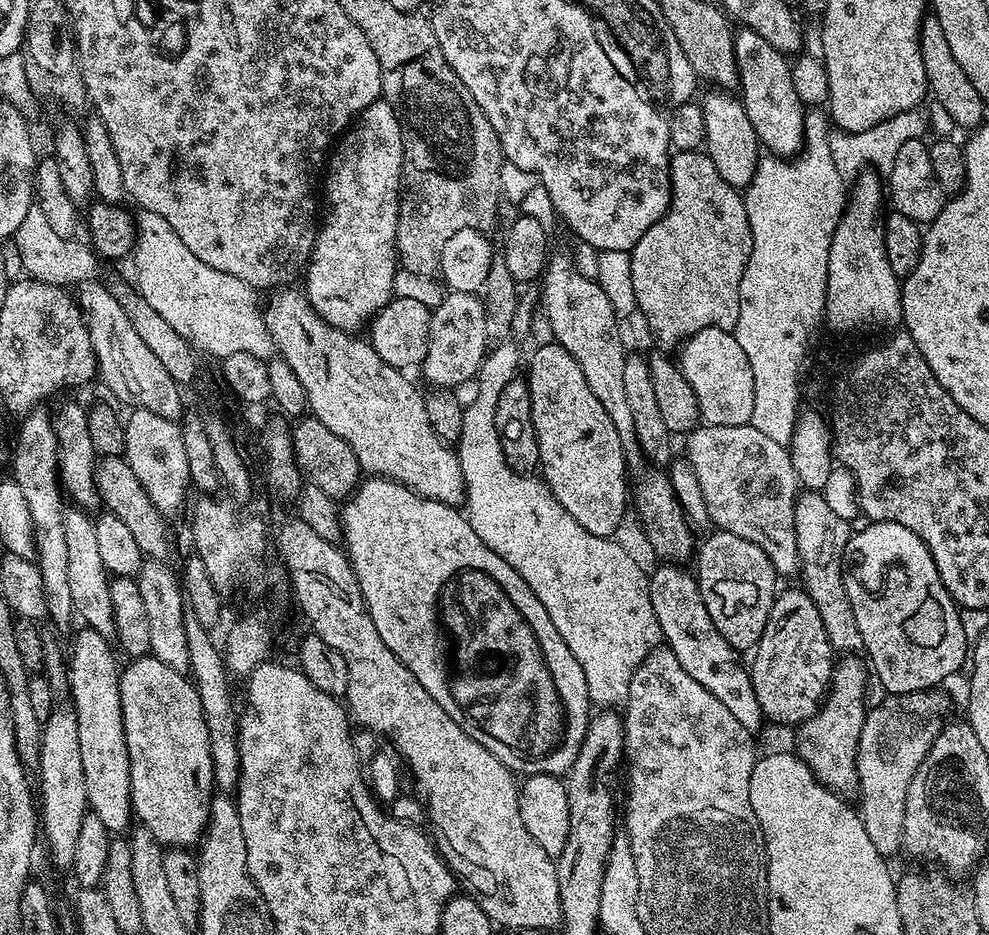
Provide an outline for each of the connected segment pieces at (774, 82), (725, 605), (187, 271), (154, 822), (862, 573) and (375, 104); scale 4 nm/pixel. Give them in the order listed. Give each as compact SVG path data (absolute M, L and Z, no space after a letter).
M741 27L735 33L732 49L740 75L738 96L750 118L750 126L754 126L756 139L773 156L795 156L804 147L806 106L794 90L789 57L774 50L774 46L770 46L762 34L754 34L754 30L746 27Z
M712 530L704 545L701 548L699 545L695 553L695 564L694 575L700 586L702 602L706 602L706 610L714 621L714 626L718 626L718 634L722 634L722 638L726 638L726 642L730 642L732 648L755 649L756 643L762 638L762 630L766 630L766 618L778 595L778 587L776 588L778 575L766 552L752 542L738 537L737 534Z
M141 211L134 220L134 245L132 259L134 258L134 284L138 293L149 303L153 310L163 316L184 338L195 353L211 353L217 360L223 360L234 352L248 352L256 357L268 360L276 353L276 342L273 334L264 322L264 313L257 291L242 282L232 274L222 270L215 270L208 266L195 254L187 249L178 234L164 221L161 216L153 212Z
M137 656L128 665L123 665L120 701L130 758L132 811L135 819L150 830L163 846L187 849L192 846L188 844L199 845L208 826L214 783L207 722L195 684L185 673L166 666L166 662L158 662L156 656Z
M885 520L865 525L861 532L853 531L849 535L844 551L844 585L846 594L850 594L850 606L854 606L858 630L862 630L864 652L870 661L871 671L875 679L876 676L880 679L881 686L885 688L883 691L894 696L935 689L963 664L965 667L970 656L970 636L968 640L964 633L964 624L960 621L961 609L946 586L942 586L934 558L926 542L922 542L914 530L906 530L906 526L898 522Z
M383 98L373 99L371 103L364 109L356 120L356 125L349 130L344 136L344 141L336 148L336 153L332 156L332 161L328 164L326 175L330 178L330 184L334 186L342 186L342 188L350 188L350 192L354 194L354 214L350 212L350 226L342 226L344 232L340 232L336 226L322 226L316 233L316 244L312 248L312 259L308 262L306 269L306 277L308 276L308 288L306 287L306 295L310 303L314 306L316 313L326 322L330 322L330 326L334 326L343 332L353 334L359 333L360 327L367 325L372 317L376 315L380 309L388 305L388 301L393 299L394 278L398 267L398 259L396 254L396 217L399 214L399 204L401 196L401 172L403 170L403 134L401 132L402 121L395 108Z

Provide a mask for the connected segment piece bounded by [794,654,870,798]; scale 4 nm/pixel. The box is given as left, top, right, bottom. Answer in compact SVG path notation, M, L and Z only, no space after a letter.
M844 654L835 661L832 681L824 693L824 703L809 720L795 729L795 755L806 762L806 766L810 766L821 784L845 798L855 797L860 786L856 769L856 747L866 715L864 695L868 692L868 676L870 680L869 669L865 661L860 659L856 654Z

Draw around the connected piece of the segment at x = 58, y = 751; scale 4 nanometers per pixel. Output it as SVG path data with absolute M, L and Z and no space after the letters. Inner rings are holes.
M53 707L51 715L43 721L40 734L40 788L42 800L42 832L48 835L48 846L52 856L58 863L71 866L74 862L74 844L78 842L78 832L82 830L82 822L89 811L88 795L86 794L86 778L82 774L82 750L78 750L78 722L75 711L71 707Z

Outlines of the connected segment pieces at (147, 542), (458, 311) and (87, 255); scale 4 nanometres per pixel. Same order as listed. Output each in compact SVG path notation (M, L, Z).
M120 456L103 457L96 468L96 488L99 490L101 503L114 515L125 522L134 535L134 540L147 557L167 561L170 552L168 542L168 526L165 515L150 500L138 482L128 462Z
M449 291L444 301L438 307L431 309L432 321L430 322L430 334L428 335L428 349L422 361L424 376L429 380L431 387L459 389L459 384L467 380L475 381L480 371L480 365L484 363L490 344L486 336L486 314L484 313L483 299L475 292Z
M34 204L27 211L21 226L14 237L21 258L22 269L26 274L48 284L79 285L95 277L96 260L95 251L87 241L80 241L79 237L62 236L55 233L42 213L40 205Z

